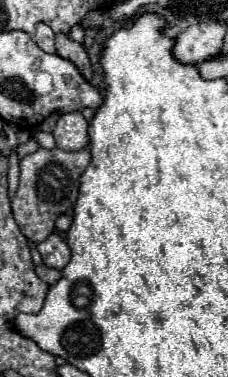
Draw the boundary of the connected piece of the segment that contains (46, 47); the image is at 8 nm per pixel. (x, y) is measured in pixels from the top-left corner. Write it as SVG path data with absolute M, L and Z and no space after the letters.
M42 22L36 26L34 42L38 44L38 48L42 48L42 50L48 52L48 54L54 54L54 52L56 52L56 50L54 50L54 32L52 32L50 26L46 26L46 24L42 24Z

